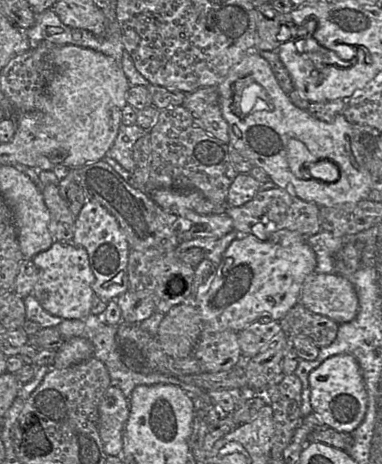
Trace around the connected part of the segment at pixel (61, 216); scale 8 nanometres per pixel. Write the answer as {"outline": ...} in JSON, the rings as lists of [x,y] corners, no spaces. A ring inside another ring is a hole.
{"outline":[[[47,184],[41,191],[50,215],[48,224],[50,234],[55,241],[72,242],[76,216],[60,195],[58,186]]]}

